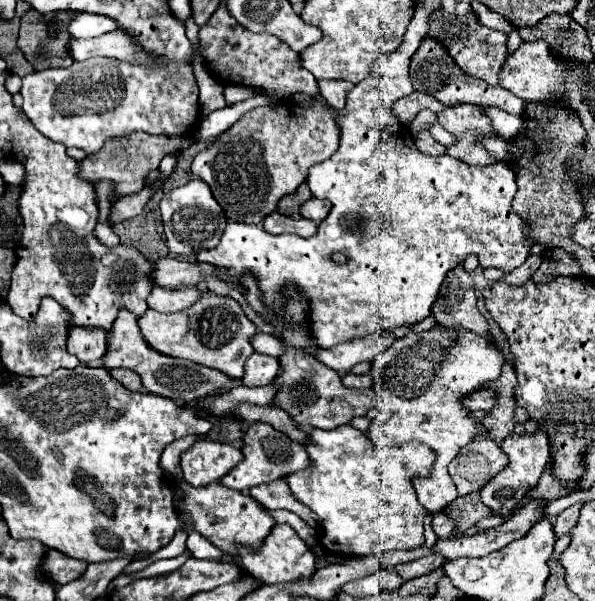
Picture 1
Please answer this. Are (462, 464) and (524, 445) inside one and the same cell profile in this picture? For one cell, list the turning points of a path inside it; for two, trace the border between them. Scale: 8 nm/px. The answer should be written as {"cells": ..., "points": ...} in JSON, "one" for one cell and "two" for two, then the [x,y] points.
{"cells":"two","points":[[480,491],[494,476],[497,476],[504,468],[508,467],[508,455],[502,450],[499,443]]}

